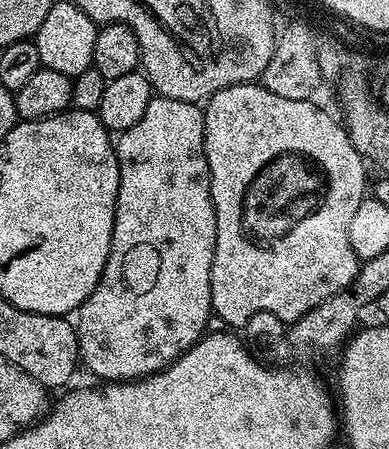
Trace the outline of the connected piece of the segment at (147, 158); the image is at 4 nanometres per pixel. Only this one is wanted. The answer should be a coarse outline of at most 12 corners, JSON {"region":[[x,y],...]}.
{"region":[[199,103],[115,137],[118,202],[74,316],[104,382],[168,368],[213,319]]}

